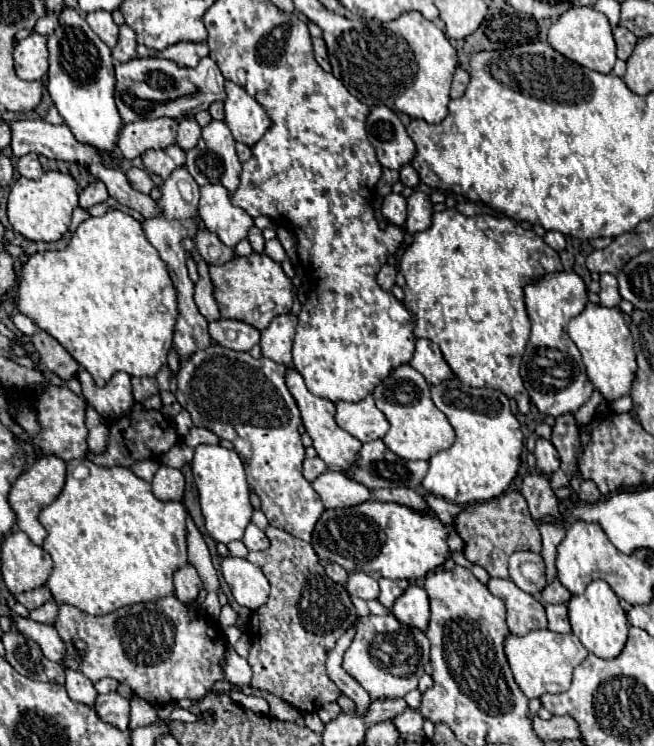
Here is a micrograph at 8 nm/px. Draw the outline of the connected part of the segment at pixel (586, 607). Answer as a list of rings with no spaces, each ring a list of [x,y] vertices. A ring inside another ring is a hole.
[[[593,580],[583,594],[573,596],[569,600],[567,608],[569,608],[569,620],[571,620],[573,634],[581,640],[581,644],[591,654],[605,658],[605,660],[617,658],[621,654],[627,642],[627,630],[629,630],[627,614],[619,606],[617,594],[611,590],[611,586],[605,580]]]

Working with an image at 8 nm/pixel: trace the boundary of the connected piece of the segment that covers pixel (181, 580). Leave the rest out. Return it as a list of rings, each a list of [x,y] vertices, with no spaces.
[[[191,564],[175,572],[175,596],[179,602],[189,604],[197,600],[201,588],[203,588],[203,582]]]

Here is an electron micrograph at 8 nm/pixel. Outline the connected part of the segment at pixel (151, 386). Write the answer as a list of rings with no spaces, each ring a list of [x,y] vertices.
[[[131,378],[133,382],[133,396],[137,402],[143,402],[155,394],[159,394],[155,378]]]

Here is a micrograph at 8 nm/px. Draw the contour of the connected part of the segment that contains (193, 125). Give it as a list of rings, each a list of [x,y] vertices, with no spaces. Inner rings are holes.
[[[183,118],[177,128],[177,146],[183,150],[191,150],[197,146],[197,140],[201,138],[201,126],[195,122],[195,118]]]

